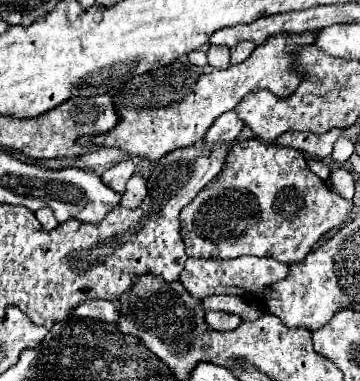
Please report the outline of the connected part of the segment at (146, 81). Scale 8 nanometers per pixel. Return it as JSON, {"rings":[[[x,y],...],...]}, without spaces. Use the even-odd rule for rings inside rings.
{"rings":[[[278,33],[258,45],[244,63],[230,65],[228,69],[214,69],[210,65],[196,67],[174,61],[150,73],[138,75],[128,81],[124,89],[112,95],[112,101],[116,101],[116,113],[120,113],[120,125],[102,133],[100,137],[104,139],[98,139],[96,145],[116,147],[132,157],[136,155],[156,163],[166,153],[200,141],[200,137],[206,135],[206,129],[222,113],[232,111],[246,93],[268,89],[280,97],[292,95],[300,83],[298,73],[292,71],[292,49],[296,45],[310,45],[312,41],[314,33]]]}

